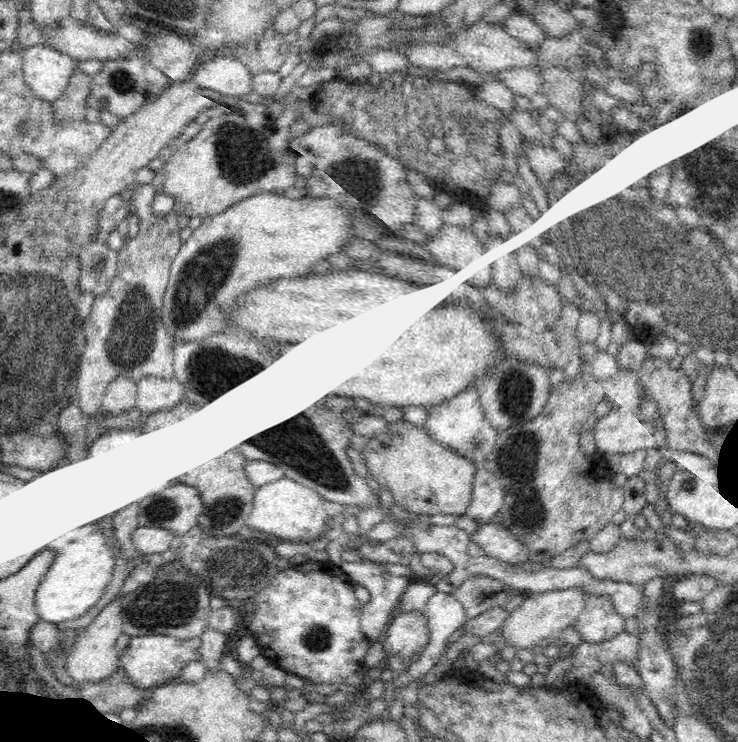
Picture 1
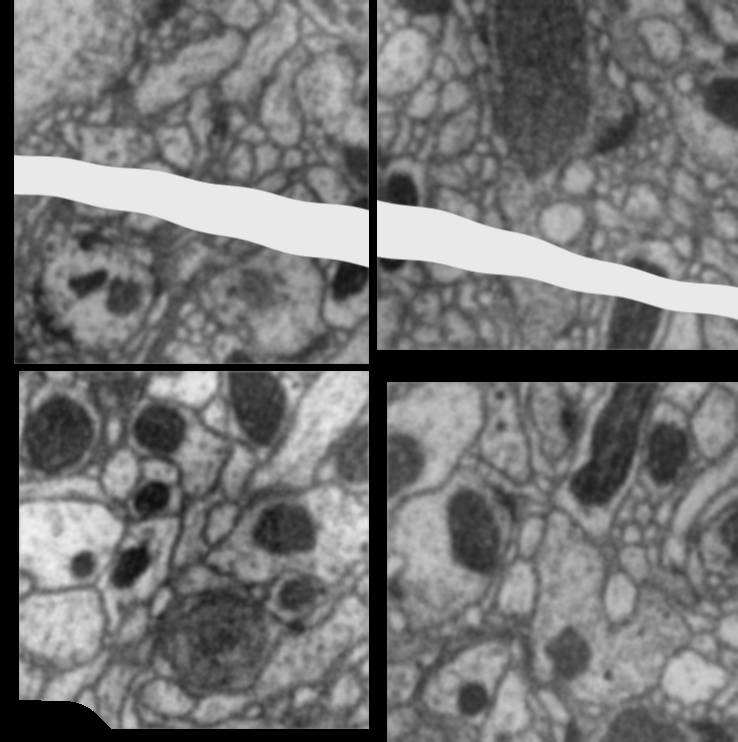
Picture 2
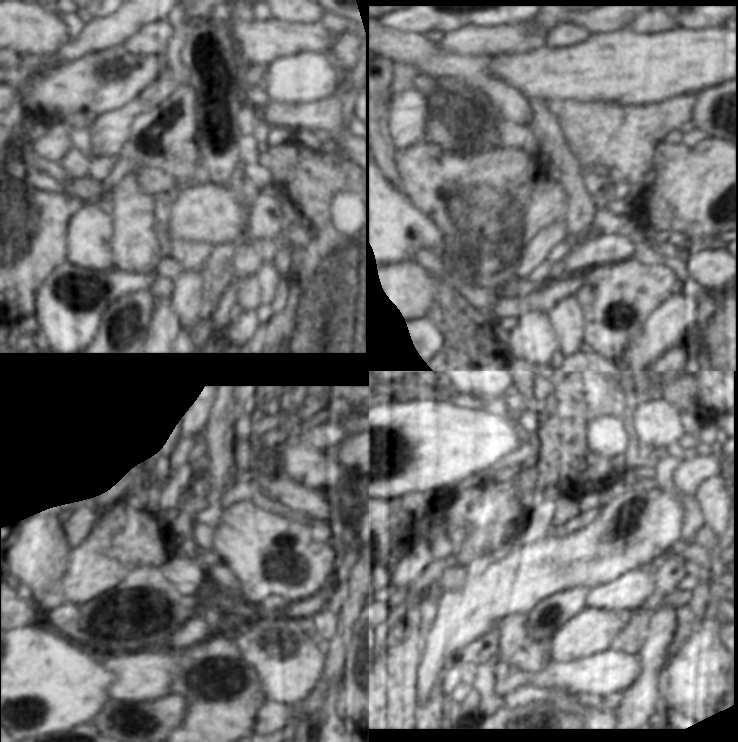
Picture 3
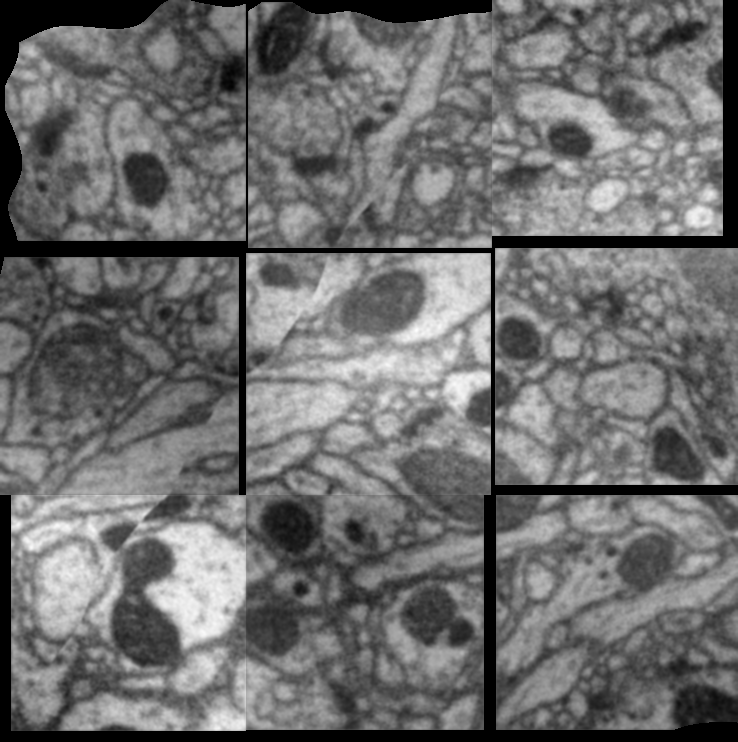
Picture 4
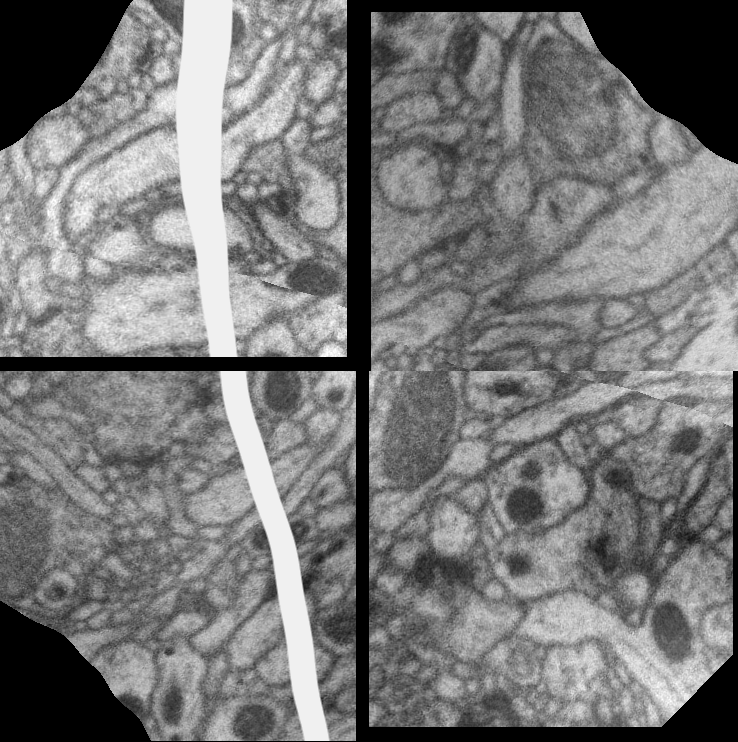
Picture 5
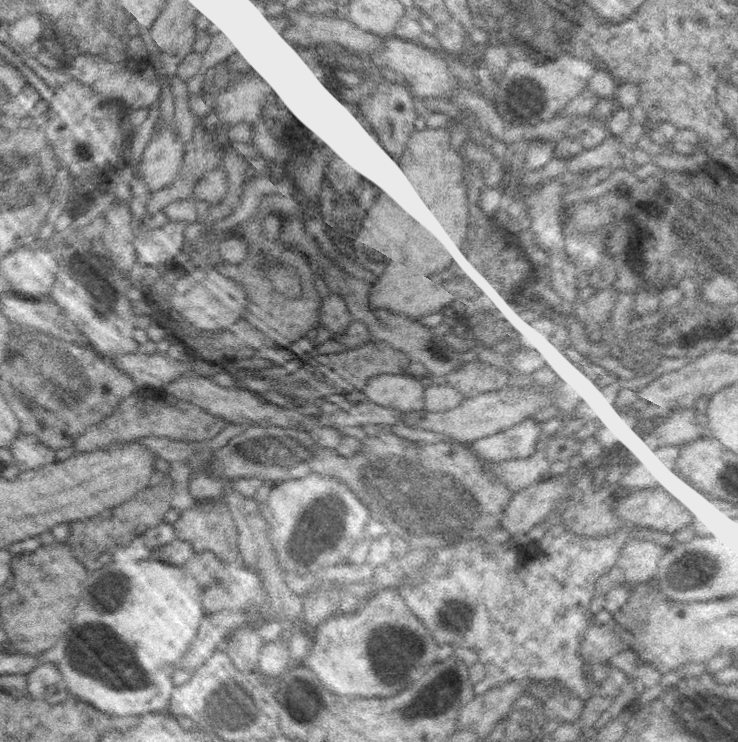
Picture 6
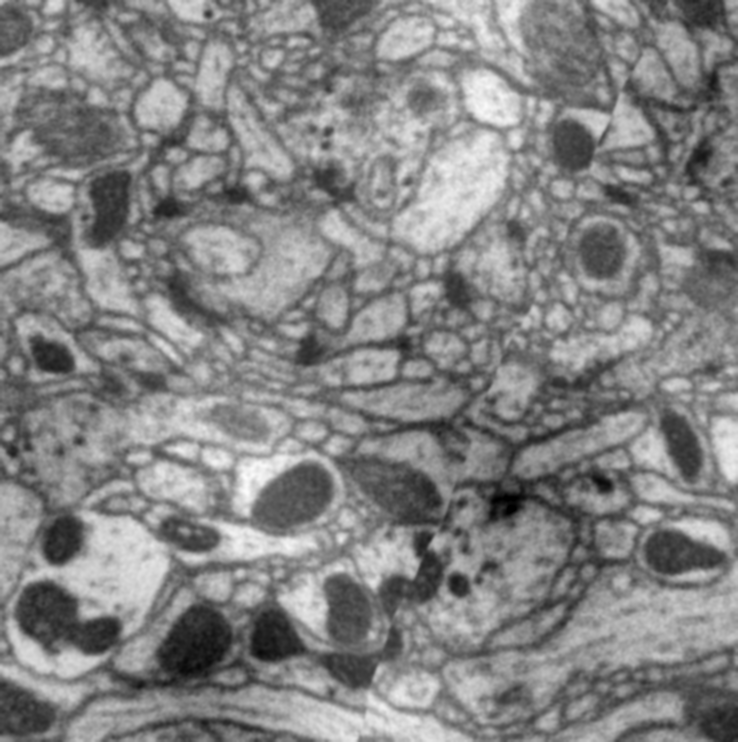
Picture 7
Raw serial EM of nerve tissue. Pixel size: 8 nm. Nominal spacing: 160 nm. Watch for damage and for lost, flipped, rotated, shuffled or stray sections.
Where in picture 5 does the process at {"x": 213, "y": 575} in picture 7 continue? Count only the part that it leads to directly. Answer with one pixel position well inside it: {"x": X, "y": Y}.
{"x": 637, "y": 415}

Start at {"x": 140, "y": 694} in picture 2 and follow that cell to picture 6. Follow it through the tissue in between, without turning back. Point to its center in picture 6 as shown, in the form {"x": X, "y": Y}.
{"x": 30, "y": 453}

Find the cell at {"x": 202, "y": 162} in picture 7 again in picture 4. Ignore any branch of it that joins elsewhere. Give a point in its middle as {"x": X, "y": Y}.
{"x": 179, "y": 283}

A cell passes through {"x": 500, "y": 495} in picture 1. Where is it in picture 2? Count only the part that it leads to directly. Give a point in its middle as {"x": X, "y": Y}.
{"x": 332, "y": 191}

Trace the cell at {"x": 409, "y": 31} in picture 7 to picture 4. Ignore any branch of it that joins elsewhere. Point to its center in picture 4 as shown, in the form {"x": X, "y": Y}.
{"x": 489, "y": 53}

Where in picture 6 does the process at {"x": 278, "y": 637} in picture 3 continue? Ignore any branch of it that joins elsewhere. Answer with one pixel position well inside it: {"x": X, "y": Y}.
{"x": 310, "y": 521}

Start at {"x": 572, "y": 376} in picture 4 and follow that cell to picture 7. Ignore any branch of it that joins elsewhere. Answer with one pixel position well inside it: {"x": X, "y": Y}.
{"x": 445, "y": 347}

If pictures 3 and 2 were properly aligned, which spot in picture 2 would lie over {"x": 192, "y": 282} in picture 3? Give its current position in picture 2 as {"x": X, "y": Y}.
{"x": 429, "y": 148}

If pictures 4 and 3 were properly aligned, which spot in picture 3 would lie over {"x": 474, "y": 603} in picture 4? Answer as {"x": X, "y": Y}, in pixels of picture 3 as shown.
{"x": 323, "y": 559}

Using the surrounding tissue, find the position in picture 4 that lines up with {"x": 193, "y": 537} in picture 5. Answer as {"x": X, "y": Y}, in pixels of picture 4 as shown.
{"x": 657, "y": 398}

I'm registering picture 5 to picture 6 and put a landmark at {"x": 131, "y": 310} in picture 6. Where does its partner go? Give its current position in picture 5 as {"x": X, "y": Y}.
{"x": 463, "y": 122}

